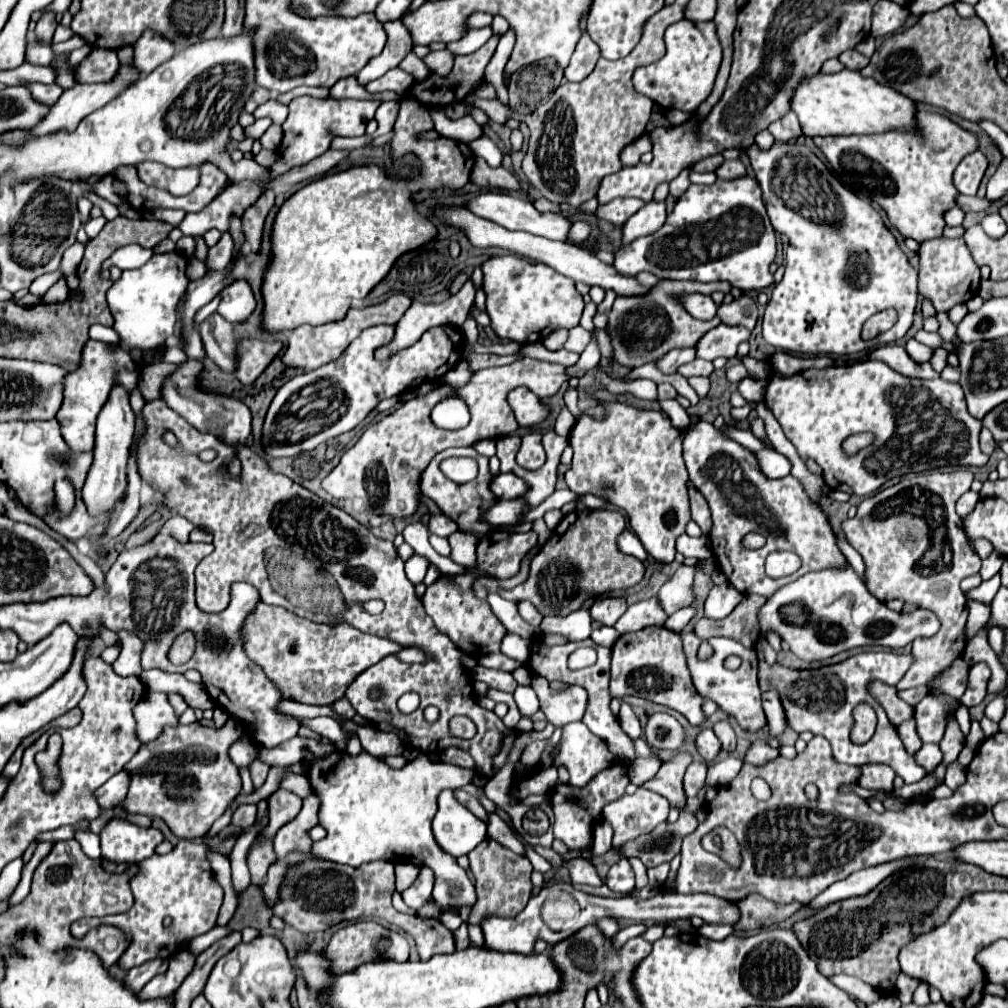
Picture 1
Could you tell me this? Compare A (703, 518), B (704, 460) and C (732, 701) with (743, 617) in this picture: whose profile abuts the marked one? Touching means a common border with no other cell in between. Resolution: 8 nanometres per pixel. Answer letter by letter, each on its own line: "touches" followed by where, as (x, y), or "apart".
A: apart
B: touches (756, 594)
C: touches (733, 639)

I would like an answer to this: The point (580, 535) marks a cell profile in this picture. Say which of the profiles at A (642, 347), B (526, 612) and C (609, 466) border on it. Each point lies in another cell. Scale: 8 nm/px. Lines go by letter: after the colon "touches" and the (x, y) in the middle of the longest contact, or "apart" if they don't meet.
A: apart
B: touches (532, 604)
C: touches (622, 512)

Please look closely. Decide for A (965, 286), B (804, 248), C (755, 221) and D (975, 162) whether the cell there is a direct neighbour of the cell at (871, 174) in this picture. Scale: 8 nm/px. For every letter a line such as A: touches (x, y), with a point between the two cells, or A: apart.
A: touches (930, 239)
B: touches (846, 186)
C: apart
D: touches (956, 167)

